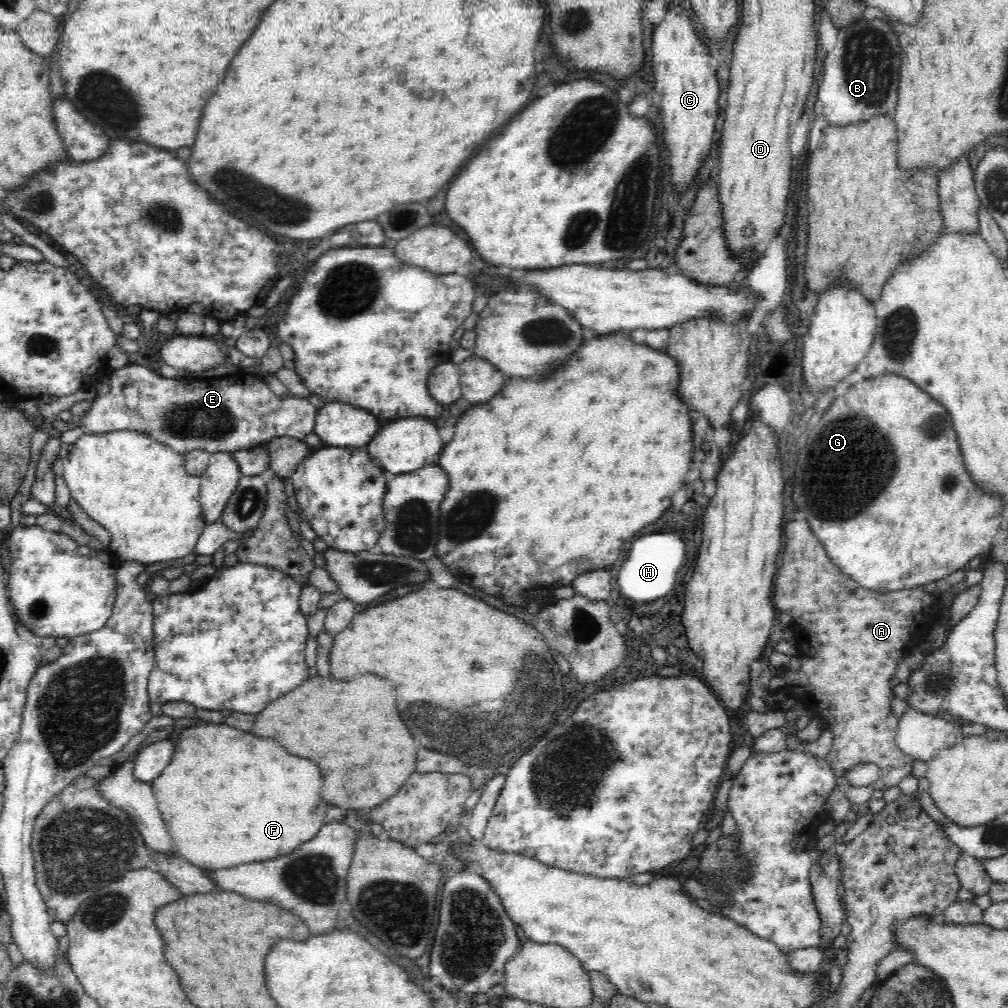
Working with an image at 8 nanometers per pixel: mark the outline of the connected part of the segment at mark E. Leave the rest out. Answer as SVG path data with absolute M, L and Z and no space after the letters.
M131 363L113 369L108 379L110 392L94 398L92 410L78 420L90 434L136 431L183 455L196 449L234 453L264 446L276 437L304 441L315 429L317 409L308 398L293 393L280 400L263 378L242 371L217 378L192 378L184 384L178 378L160 378L145 365Z

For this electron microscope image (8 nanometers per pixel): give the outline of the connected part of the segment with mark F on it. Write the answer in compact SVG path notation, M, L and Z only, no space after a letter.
M198 722L184 730L172 762L151 783L151 788L174 850L190 864L208 871L284 856L312 840L326 814L326 806L320 800L322 776L314 762L288 754L270 738L262 740L226 724Z

